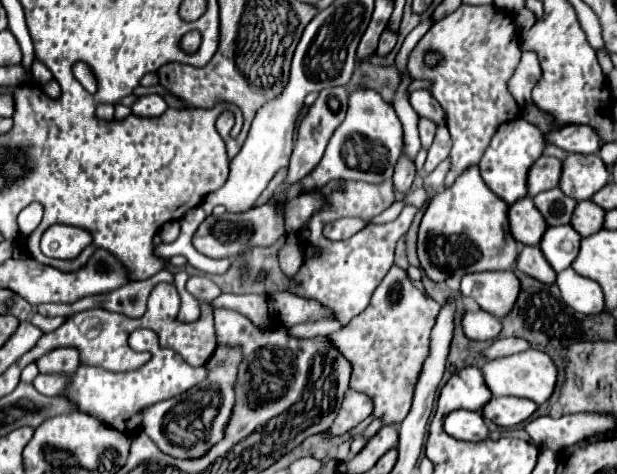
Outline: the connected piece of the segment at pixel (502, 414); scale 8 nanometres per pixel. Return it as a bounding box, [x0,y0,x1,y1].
[482,398,538,426]

